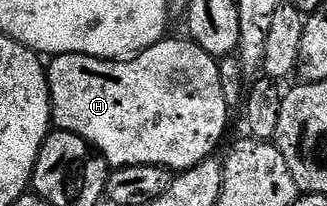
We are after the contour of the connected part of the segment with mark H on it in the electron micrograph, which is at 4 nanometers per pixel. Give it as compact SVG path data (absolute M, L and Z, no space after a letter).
M165 39L148 49L143 49L138 55L131 59L105 59L102 57L87 57L81 53L62 53L51 58L47 66L48 94L52 100L52 120L57 130L78 135L83 141L87 141L109 166L119 167L121 165L162 165L165 169L183 171L192 169L198 163L209 160L212 153L220 145L224 132L228 129L228 113L230 106L226 103L226 95L222 95L222 79L220 78L220 66L217 58L211 57L202 47L198 47L191 39L184 41L171 41Z

